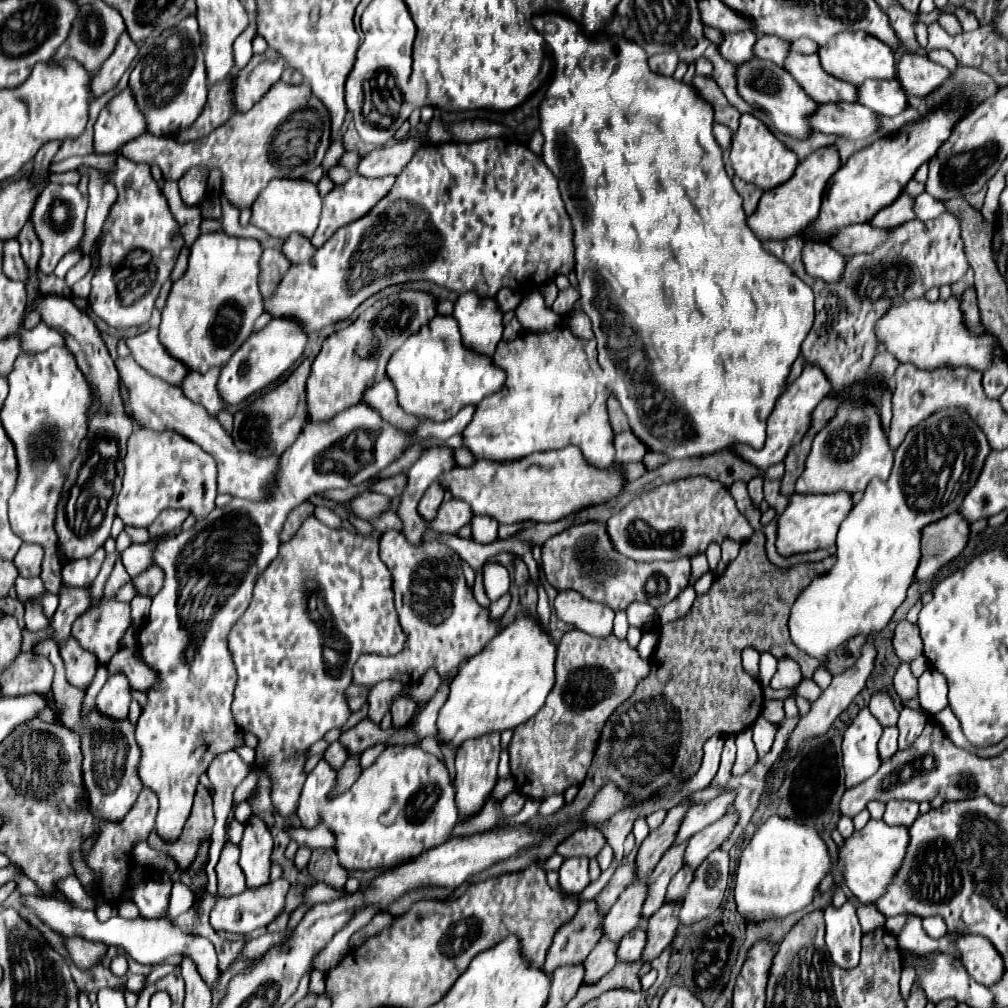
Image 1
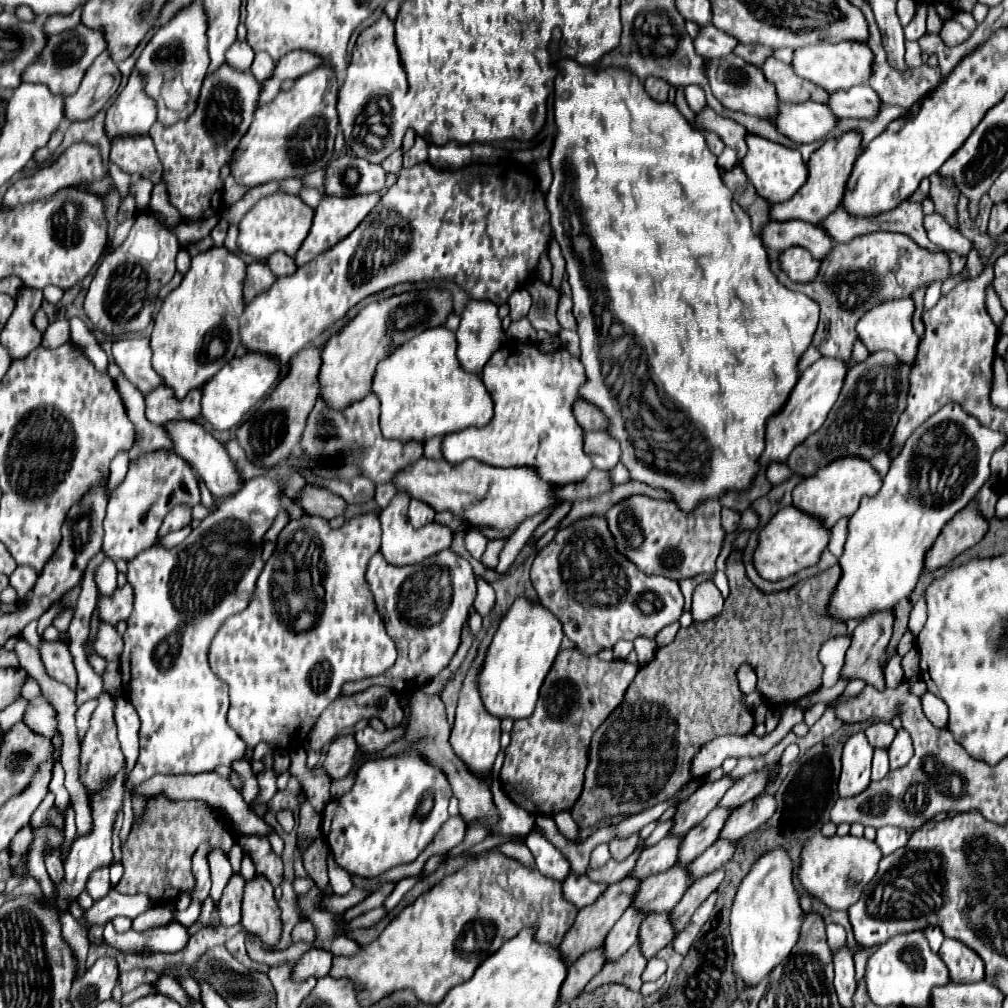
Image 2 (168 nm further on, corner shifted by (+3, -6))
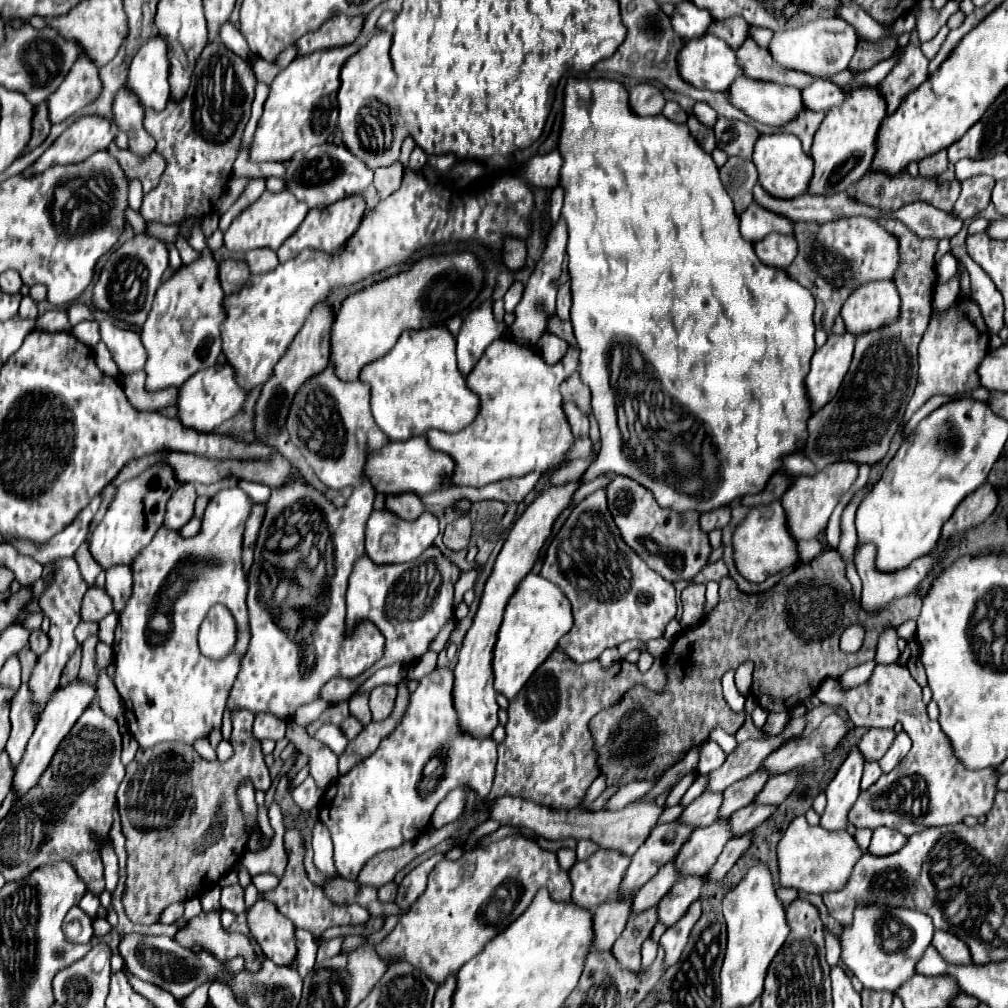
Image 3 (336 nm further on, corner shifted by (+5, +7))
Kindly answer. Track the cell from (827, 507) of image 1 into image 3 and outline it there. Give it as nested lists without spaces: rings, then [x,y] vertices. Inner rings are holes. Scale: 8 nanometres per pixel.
[[[773,501],[769,505],[753,507],[747,519],[735,529],[733,533],[733,545],[735,545],[735,563],[743,577],[749,581],[761,583],[769,575],[783,571],[787,567],[793,567],[799,563],[799,549],[797,541],[789,533],[785,509],[781,501]]]

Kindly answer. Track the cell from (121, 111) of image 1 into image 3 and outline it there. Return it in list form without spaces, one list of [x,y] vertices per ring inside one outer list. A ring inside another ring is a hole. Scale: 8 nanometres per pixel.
[[[153,37],[133,57],[125,87],[141,101],[143,109],[165,109],[169,101],[169,61],[163,37]]]

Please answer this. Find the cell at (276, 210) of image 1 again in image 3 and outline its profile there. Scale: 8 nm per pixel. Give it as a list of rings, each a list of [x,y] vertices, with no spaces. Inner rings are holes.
[[[265,191],[253,205],[249,205],[245,211],[241,211],[235,217],[235,221],[231,223],[231,227],[225,231],[225,247],[233,253],[245,253],[255,247],[279,249],[283,245],[283,241],[289,239],[289,235],[293,235],[295,229],[301,225],[307,211],[309,211],[309,207],[305,205],[305,201],[297,201],[297,197],[293,197],[293,193]]]

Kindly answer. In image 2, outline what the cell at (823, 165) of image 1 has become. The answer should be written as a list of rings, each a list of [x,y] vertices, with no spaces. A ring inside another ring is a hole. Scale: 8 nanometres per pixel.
[[[847,132],[839,138],[827,138],[823,142],[823,146],[811,156],[809,178],[801,186],[799,194],[795,194],[795,198],[791,198],[791,200],[787,200],[779,206],[773,206],[771,208],[771,218],[787,220],[789,216],[813,216],[813,218],[801,218],[801,220],[813,222],[813,224],[827,218],[833,210],[839,208],[839,204],[843,200],[843,194],[845,194],[849,174],[851,174],[853,164],[855,164],[859,154],[861,154],[861,134],[859,132]]]

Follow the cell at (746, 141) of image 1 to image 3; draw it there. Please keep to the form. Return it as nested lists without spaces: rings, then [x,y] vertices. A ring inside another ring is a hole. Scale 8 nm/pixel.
[[[775,133],[775,135],[761,135],[755,143],[753,163],[759,171],[759,185],[769,191],[773,197],[799,197],[805,193],[809,179],[813,175],[813,159],[803,153],[801,141],[789,133]]]

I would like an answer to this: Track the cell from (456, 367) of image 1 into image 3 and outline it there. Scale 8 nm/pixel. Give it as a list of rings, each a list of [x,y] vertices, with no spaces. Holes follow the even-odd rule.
[[[431,325],[429,329],[411,329],[409,333],[401,333],[397,345],[385,357],[361,369],[359,379],[371,385],[371,411],[375,423],[391,441],[407,441],[409,437],[425,435],[427,429],[433,427],[447,433],[461,431],[477,417],[477,409],[481,407],[481,399],[467,387],[467,379],[457,367],[455,337],[443,325]]]

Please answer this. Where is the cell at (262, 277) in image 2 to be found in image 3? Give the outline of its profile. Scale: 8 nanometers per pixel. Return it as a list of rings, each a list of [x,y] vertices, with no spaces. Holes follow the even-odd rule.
[[[225,259],[219,265],[219,279],[221,279],[221,285],[223,285],[225,295],[235,293],[237,289],[241,289],[241,285],[245,285],[245,281],[249,277],[251,277],[249,265],[245,265],[245,261]]]

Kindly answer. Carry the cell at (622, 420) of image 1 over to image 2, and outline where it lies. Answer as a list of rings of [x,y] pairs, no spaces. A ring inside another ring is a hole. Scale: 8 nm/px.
[[[579,398],[579,402],[573,404],[573,414],[575,414],[579,426],[581,426],[585,432],[605,430],[605,428],[607,428],[607,420],[605,420],[603,412],[601,412],[597,406],[593,406],[593,404],[589,404],[589,402],[581,400],[581,398]]]

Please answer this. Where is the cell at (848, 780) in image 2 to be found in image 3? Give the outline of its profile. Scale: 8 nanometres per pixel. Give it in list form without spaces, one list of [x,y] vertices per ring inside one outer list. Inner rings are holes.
[[[851,747],[847,759],[843,761],[841,769],[837,771],[837,775],[827,789],[827,809],[821,815],[821,827],[829,829],[829,831],[837,831],[837,829],[845,829],[847,825],[847,811],[851,809],[851,805],[855,803],[855,799],[860,794],[860,783],[863,774],[863,761],[865,757],[861,757],[861,751],[855,747]]]

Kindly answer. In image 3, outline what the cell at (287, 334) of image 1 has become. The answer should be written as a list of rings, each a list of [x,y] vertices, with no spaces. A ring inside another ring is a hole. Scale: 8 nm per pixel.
[[[217,363],[209,369],[201,369],[201,373],[195,373],[193,377],[189,377],[189,381],[185,381],[185,385],[181,385],[177,399],[179,419],[187,427],[193,427],[201,433],[209,433],[217,429],[221,423],[225,423],[227,419],[235,417],[241,411],[245,399],[247,399],[247,391],[237,385],[233,367],[229,363],[221,363],[221,365]]]

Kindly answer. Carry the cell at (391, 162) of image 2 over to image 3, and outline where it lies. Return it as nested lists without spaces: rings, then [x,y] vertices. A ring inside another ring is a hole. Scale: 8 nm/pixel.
[[[395,161],[389,167],[375,169],[375,187],[379,191],[379,197],[383,199],[383,197],[391,195],[393,189],[399,187],[401,177],[403,177],[403,165],[401,165],[401,161]]]

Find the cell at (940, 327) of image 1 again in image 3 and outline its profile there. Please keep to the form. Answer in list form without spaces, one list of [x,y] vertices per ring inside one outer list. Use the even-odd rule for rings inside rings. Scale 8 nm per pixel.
[[[877,281],[857,287],[841,309],[847,331],[855,337],[859,337],[859,333],[877,331],[891,325],[899,315],[901,297],[893,281]]]

